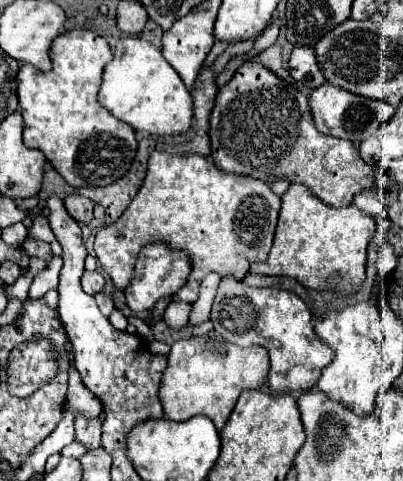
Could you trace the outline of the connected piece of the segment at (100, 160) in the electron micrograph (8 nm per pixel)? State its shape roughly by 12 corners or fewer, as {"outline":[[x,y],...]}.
{"outline":[[91,30],[23,64],[23,142],[73,188],[109,186],[135,130],[99,102],[113,54]]}

